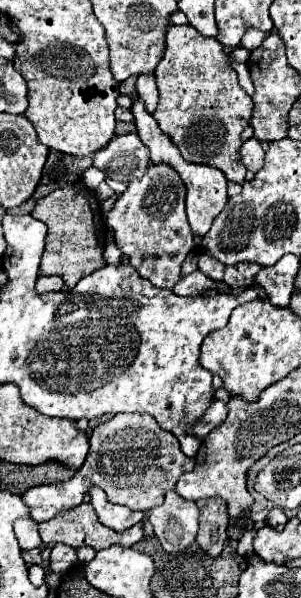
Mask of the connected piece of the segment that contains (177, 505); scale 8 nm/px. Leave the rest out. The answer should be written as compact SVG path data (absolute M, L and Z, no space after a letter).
M170 489L164 493L164 503L150 509L148 521L164 551L178 553L196 539L198 507L194 501L188 501Z

